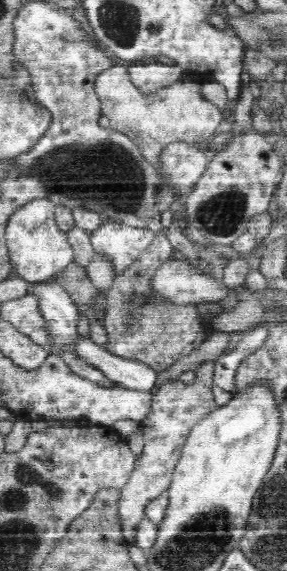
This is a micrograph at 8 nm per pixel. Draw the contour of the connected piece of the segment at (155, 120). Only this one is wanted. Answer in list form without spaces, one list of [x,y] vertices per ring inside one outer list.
[[[116,64],[112,65],[110,68],[103,70],[100,74],[98,74],[95,84],[95,93],[101,102],[101,114],[108,117],[109,126],[113,131],[118,131],[124,133],[128,138],[131,138],[132,141],[137,143],[140,152],[143,154],[143,157],[155,168],[156,171],[160,168],[160,154],[162,154],[162,150],[168,146],[168,144],[174,144],[174,142],[187,142],[188,144],[193,144],[198,148],[206,148],[206,149],[213,149],[213,145],[209,141],[209,138],[213,136],[214,131],[218,128],[220,122],[222,122],[223,114],[219,112],[218,108],[214,106],[211,102],[208,102],[201,93],[201,82],[198,80],[184,80],[172,83],[170,86],[167,87],[160,87],[158,90],[154,90],[153,93],[146,94],[142,93],[142,90],[138,89],[138,86],[134,85],[134,82],[130,80],[130,74],[128,67],[124,65]]]

